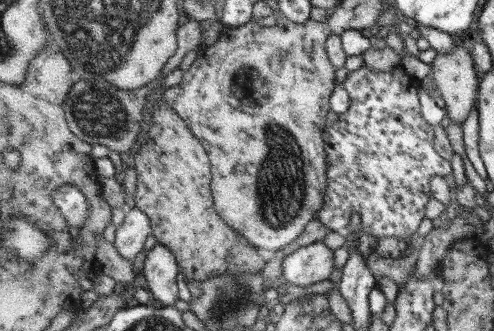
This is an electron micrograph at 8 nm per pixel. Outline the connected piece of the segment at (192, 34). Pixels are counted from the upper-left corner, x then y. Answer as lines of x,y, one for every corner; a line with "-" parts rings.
189,19
185,24
178,27
178,49
176,53
168,59
168,63
162,67
163,78
176,67
180,67
180,63
184,61
184,57
190,51
199,51
203,45
202,30
200,30
200,22
198,19

